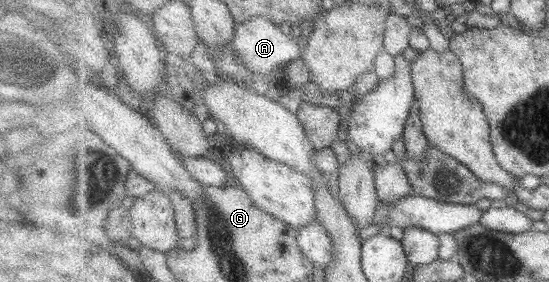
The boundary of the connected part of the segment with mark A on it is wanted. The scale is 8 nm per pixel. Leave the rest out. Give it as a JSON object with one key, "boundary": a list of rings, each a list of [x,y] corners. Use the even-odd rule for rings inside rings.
{"boundary":[[[255,17],[242,23],[237,23],[235,38],[230,47],[235,50],[239,60],[251,71],[268,73],[287,68],[301,55],[301,46],[297,39],[288,34],[286,28],[281,28],[265,17]]]}

